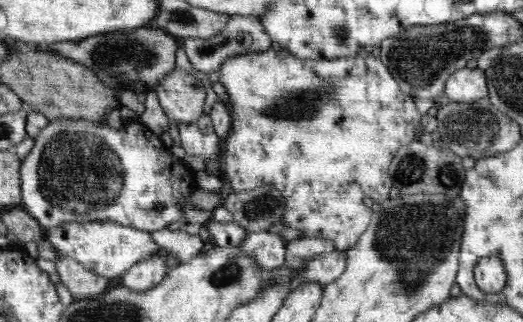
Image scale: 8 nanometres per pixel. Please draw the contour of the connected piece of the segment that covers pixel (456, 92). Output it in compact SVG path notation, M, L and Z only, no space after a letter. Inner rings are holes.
M480 67L455 70L449 79L446 79L444 96L447 96L450 102L458 103L472 103L489 98L485 71Z

